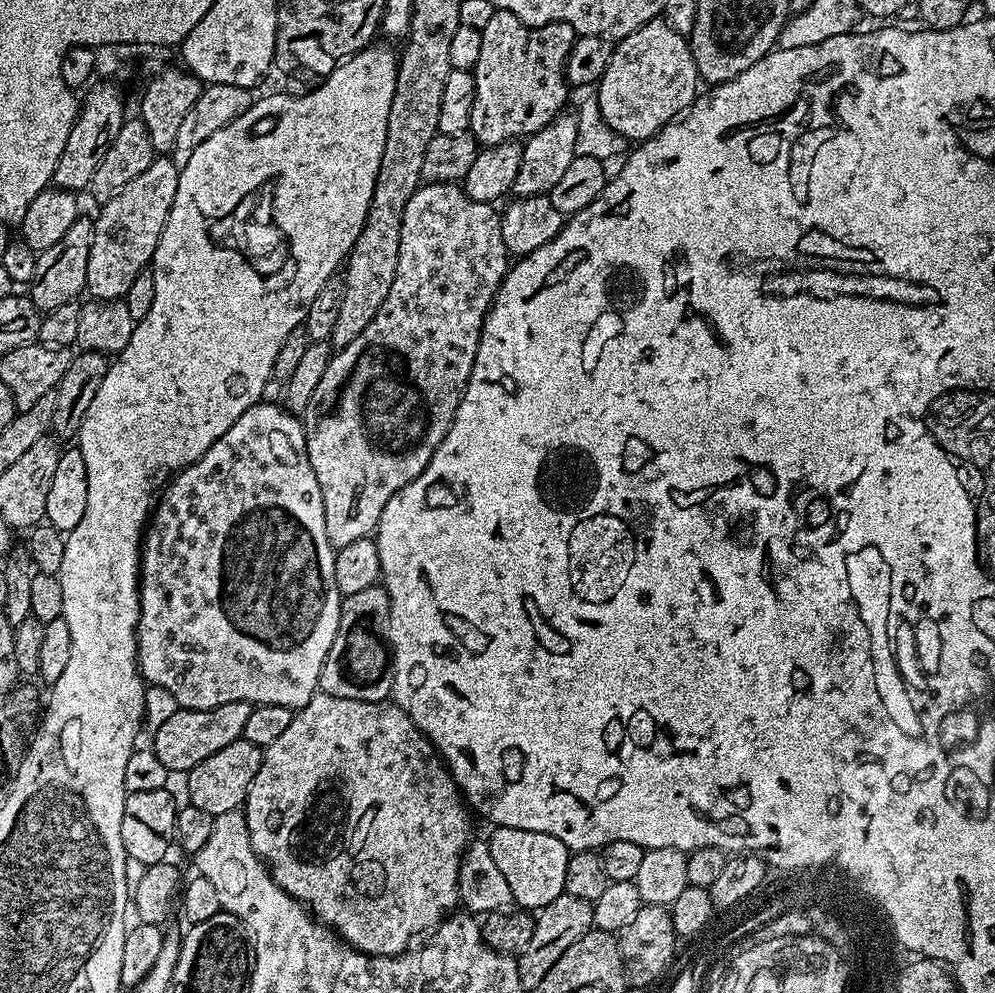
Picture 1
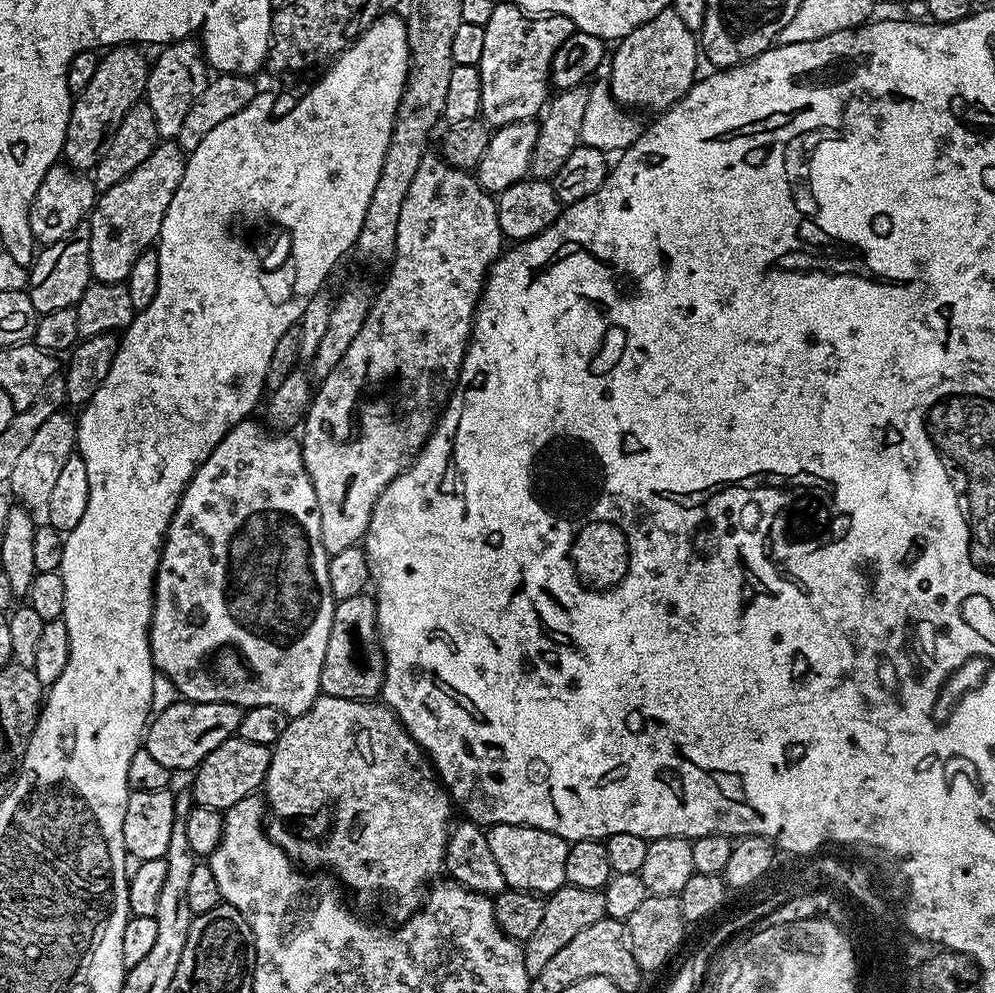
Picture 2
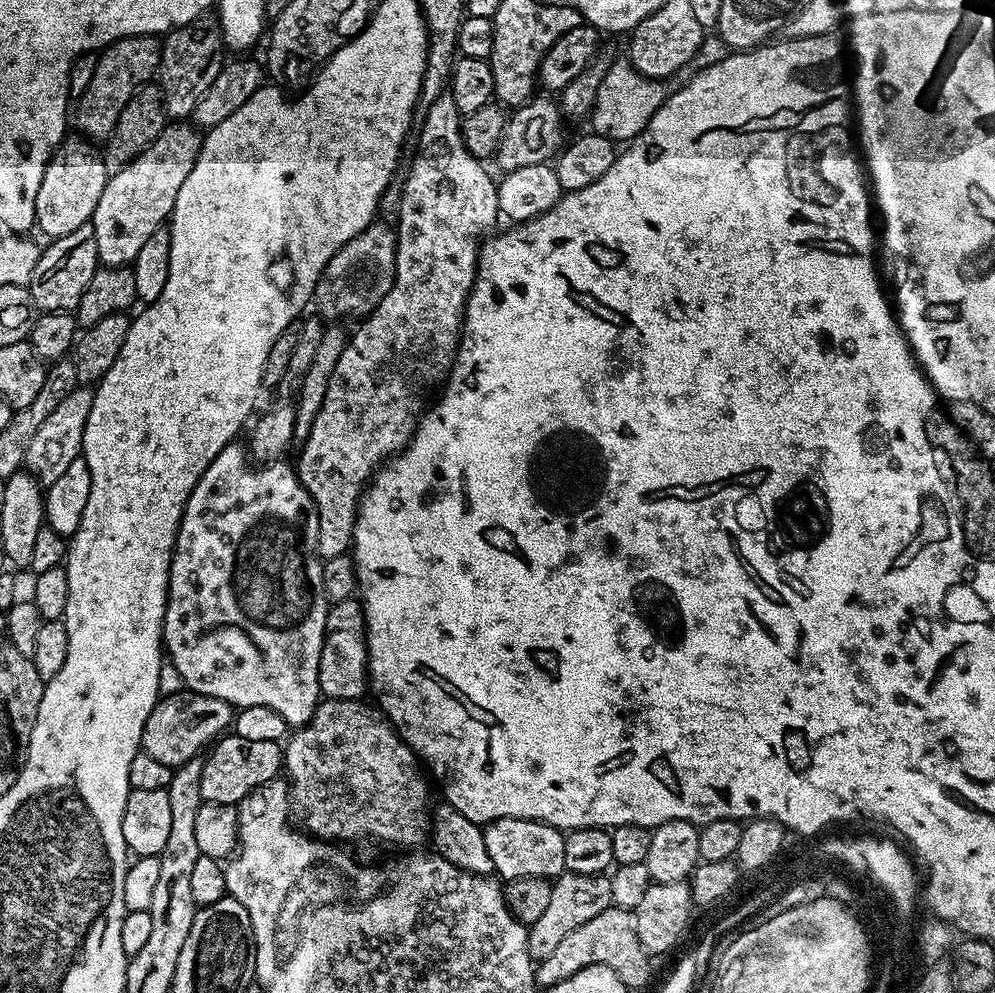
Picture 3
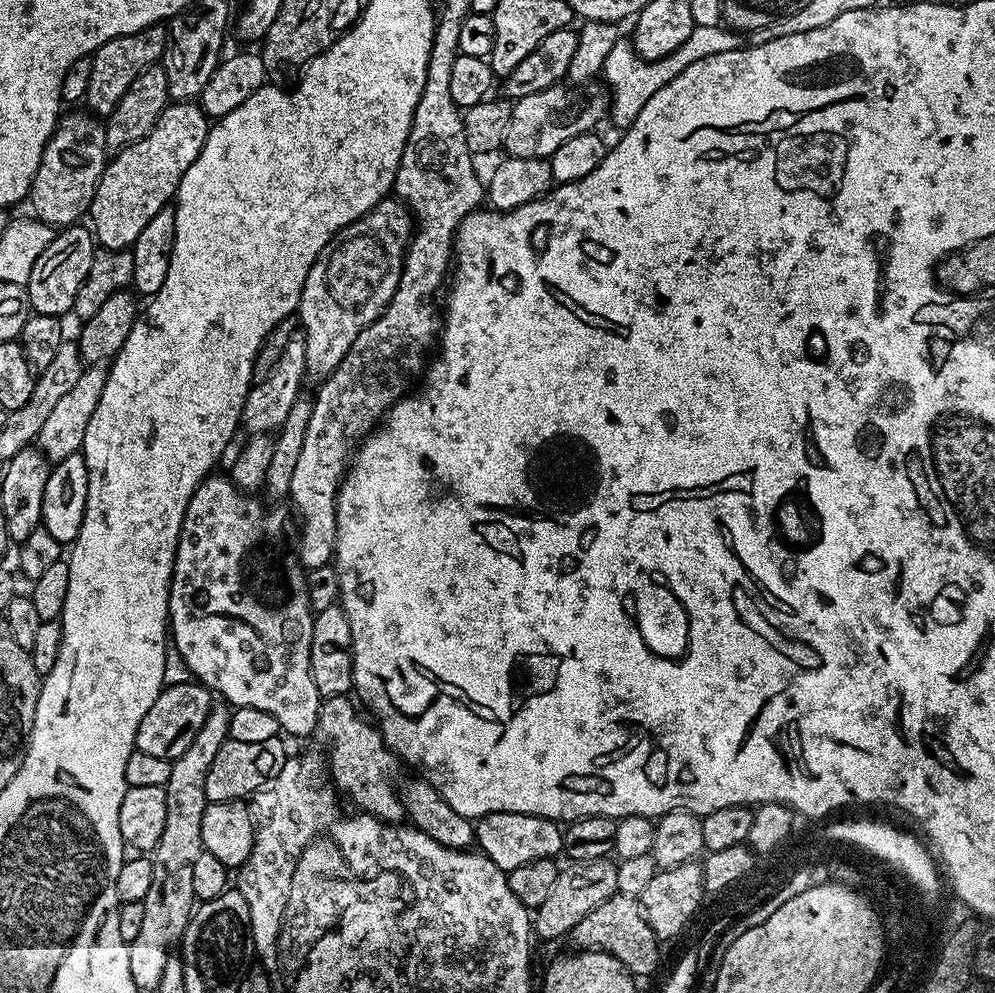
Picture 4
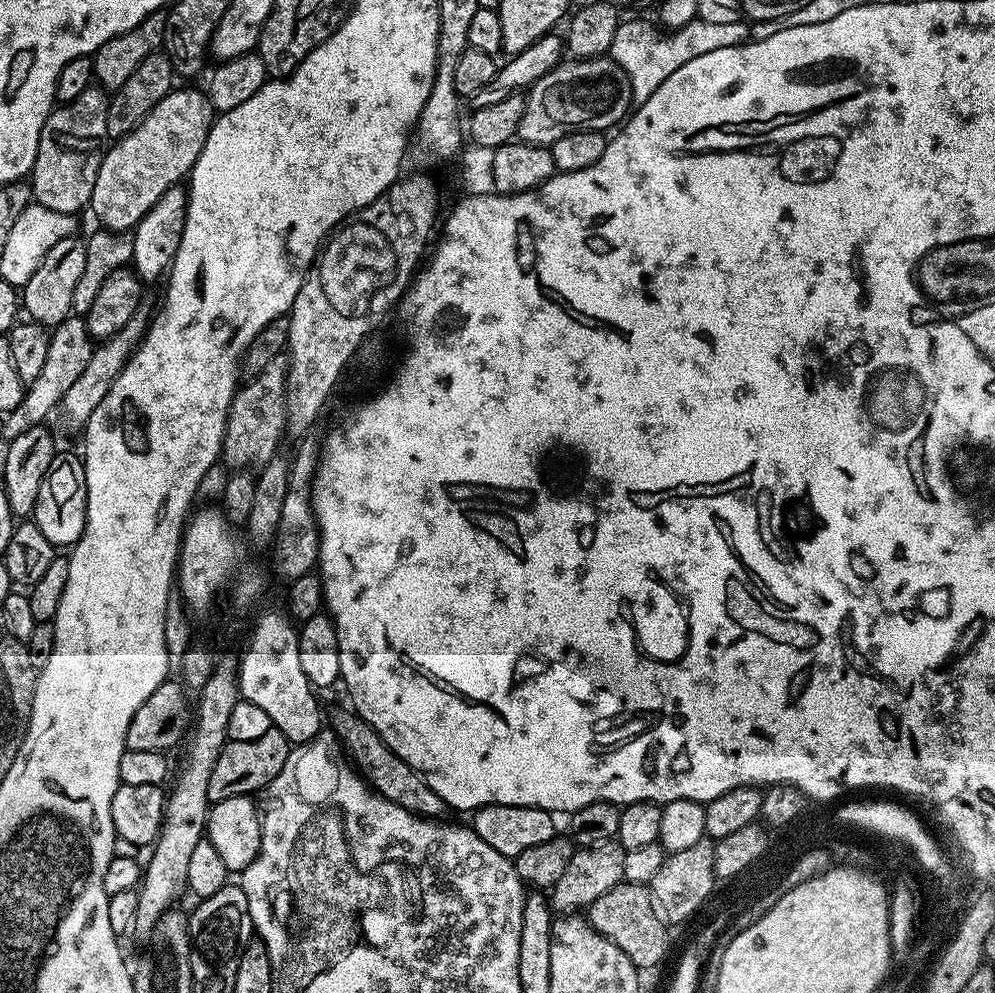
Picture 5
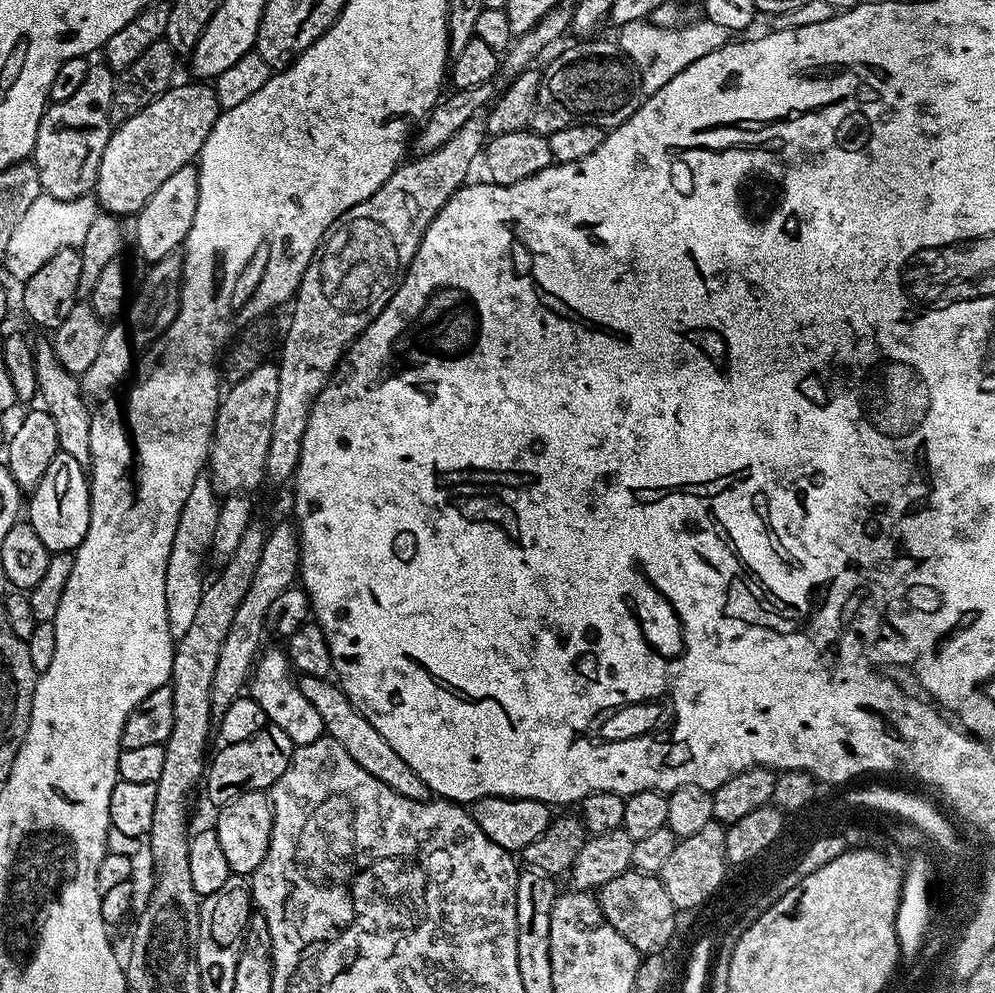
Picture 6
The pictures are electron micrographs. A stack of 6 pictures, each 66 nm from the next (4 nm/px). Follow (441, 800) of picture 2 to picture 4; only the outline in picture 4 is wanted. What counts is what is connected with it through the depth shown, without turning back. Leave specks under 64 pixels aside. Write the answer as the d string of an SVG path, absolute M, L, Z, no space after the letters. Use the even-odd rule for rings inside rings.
M329 696L320 705L320 717L316 723L318 736L328 743L328 768L332 771L331 783L341 797L349 796L357 804L361 813L369 816L377 816L385 822L400 822L405 819L404 802L398 791L396 775L402 769L401 761L386 746L384 737L380 735L379 727L367 724L356 713L357 705L351 704L348 696Z

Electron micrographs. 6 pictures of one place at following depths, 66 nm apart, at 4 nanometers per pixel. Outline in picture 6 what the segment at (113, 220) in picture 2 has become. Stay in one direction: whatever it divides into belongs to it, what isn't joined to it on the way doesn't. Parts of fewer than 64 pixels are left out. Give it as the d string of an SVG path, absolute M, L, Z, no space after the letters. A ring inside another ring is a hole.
M177 83L138 110L138 114L113 127L106 150L102 150L94 189L96 203L103 211L114 216L135 217L142 206L150 202L150 194L154 194L154 190L158 190L174 170L182 170L182 166L199 157L222 109L211 83L192 83L196 84Z

